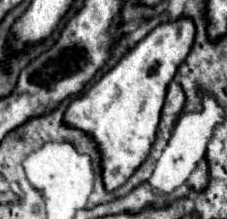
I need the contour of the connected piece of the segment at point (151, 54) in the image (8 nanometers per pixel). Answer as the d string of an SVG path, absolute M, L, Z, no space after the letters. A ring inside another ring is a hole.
M180 16L174 22L162 22L112 70L108 70L86 94L70 102L64 120L94 136L102 152L102 178L106 190L122 186L146 160L160 122L166 86L174 78L176 68L188 56L190 46L194 44L194 34L196 26L188 16Z

